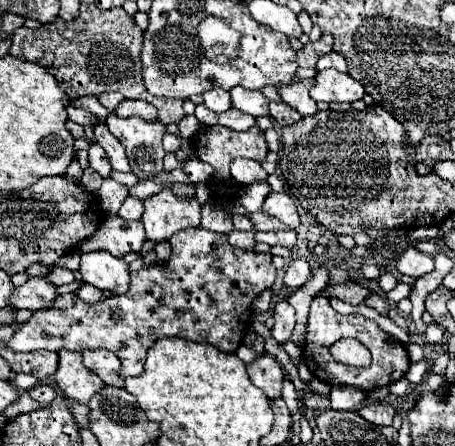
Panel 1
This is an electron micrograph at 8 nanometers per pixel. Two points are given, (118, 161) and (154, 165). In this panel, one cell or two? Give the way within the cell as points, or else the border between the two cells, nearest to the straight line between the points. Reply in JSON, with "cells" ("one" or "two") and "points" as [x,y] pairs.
{"cells":"two","points":[[105,124],[107,126],[107,129],[109,129],[109,131],[121,142],[121,145],[125,148],[131,172]]}

